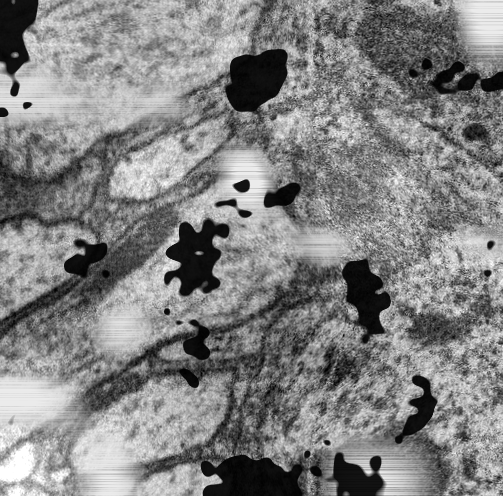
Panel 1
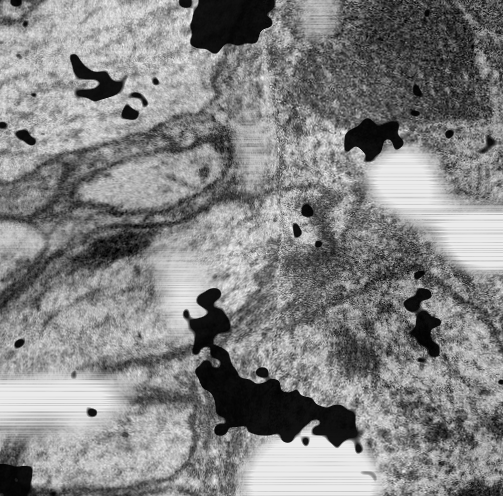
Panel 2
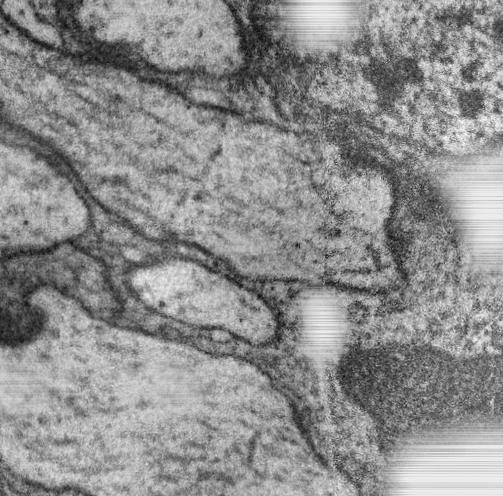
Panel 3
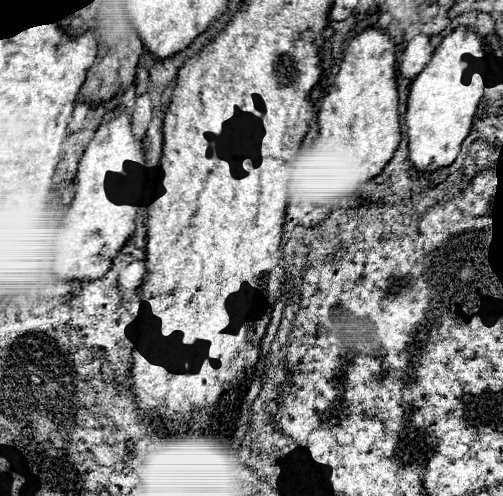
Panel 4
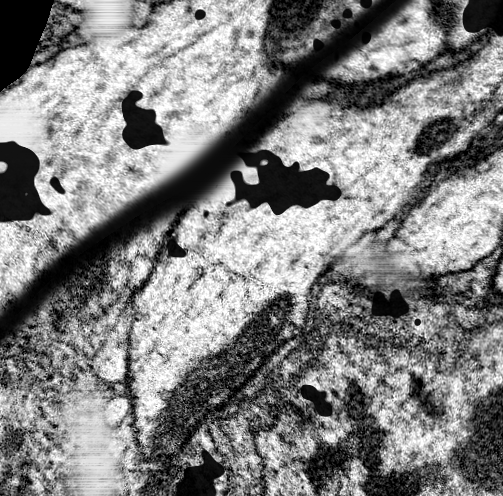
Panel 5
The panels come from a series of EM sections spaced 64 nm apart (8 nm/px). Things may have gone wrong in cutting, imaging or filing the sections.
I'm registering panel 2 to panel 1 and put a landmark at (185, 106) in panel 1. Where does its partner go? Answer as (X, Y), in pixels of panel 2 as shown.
(158, 135)

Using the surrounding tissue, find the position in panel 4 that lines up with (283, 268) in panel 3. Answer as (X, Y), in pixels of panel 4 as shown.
(158, 252)

